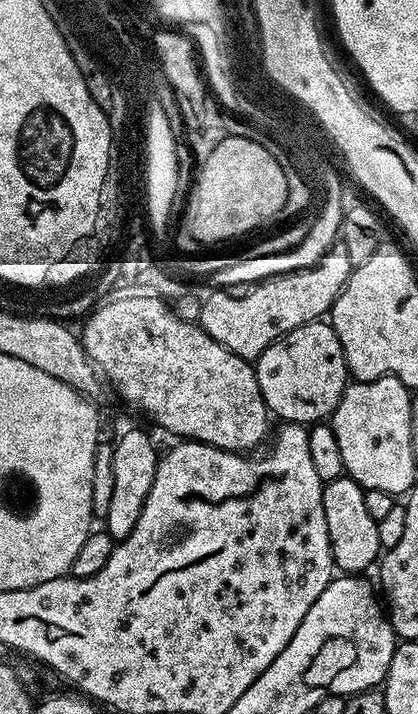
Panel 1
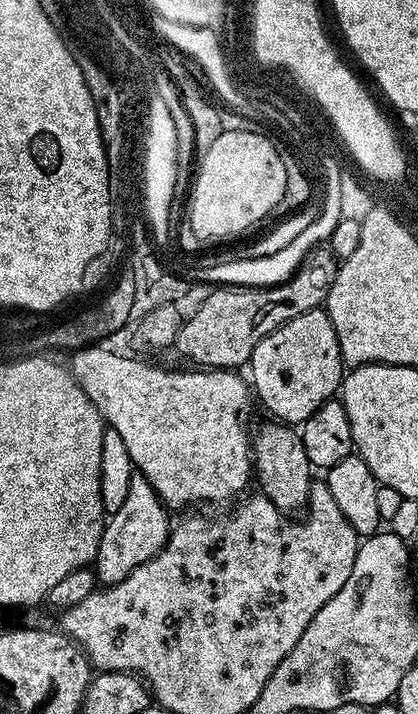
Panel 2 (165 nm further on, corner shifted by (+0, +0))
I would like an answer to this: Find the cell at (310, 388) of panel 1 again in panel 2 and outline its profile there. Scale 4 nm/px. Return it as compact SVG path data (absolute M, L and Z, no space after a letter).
M323 307L310 310L306 314L298 314L298 318L290 318L290 322L280 324L258 346L254 346L254 354L250 361L250 384L254 396L273 412L277 421L289 426L303 425L305 420L318 410L325 402L339 393L341 383L346 375L344 359L340 357L340 347L334 326L330 322L327 311Z

